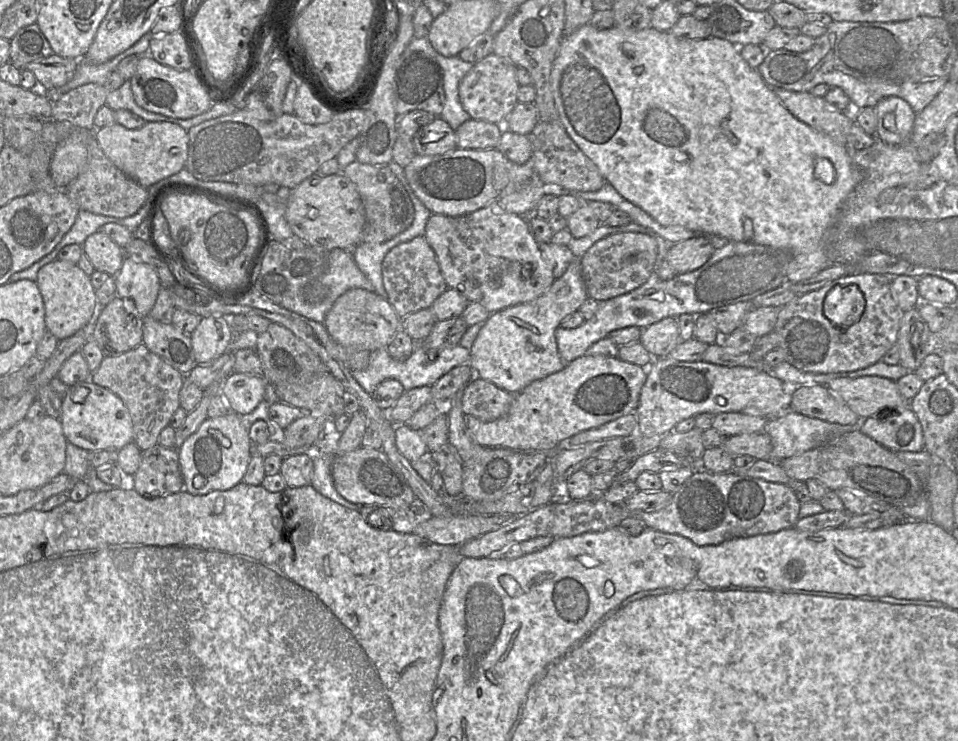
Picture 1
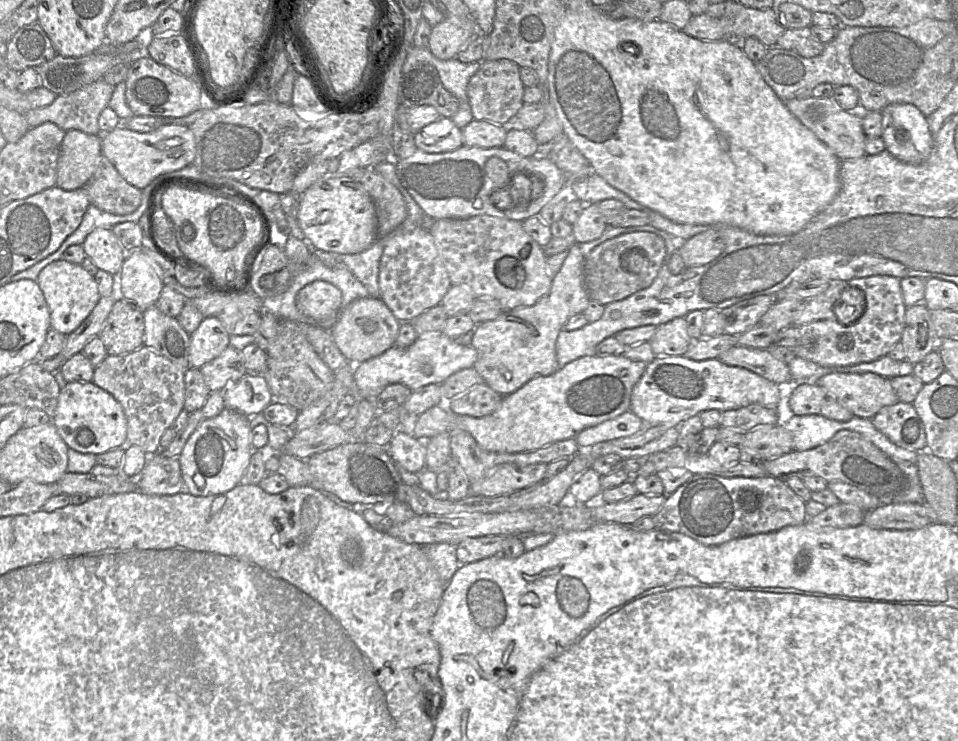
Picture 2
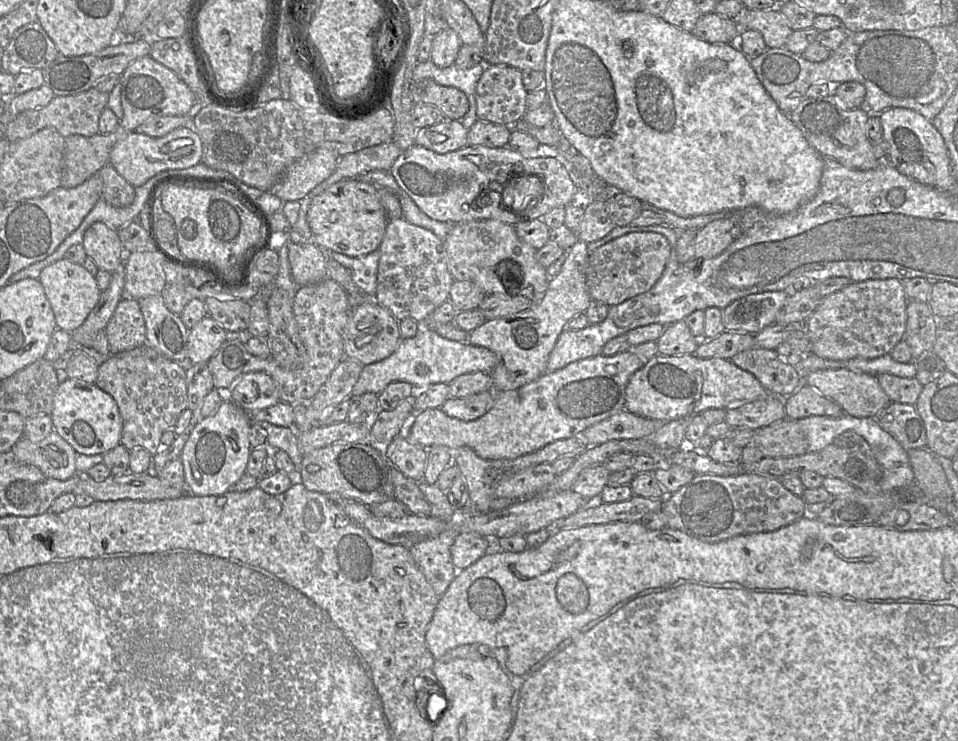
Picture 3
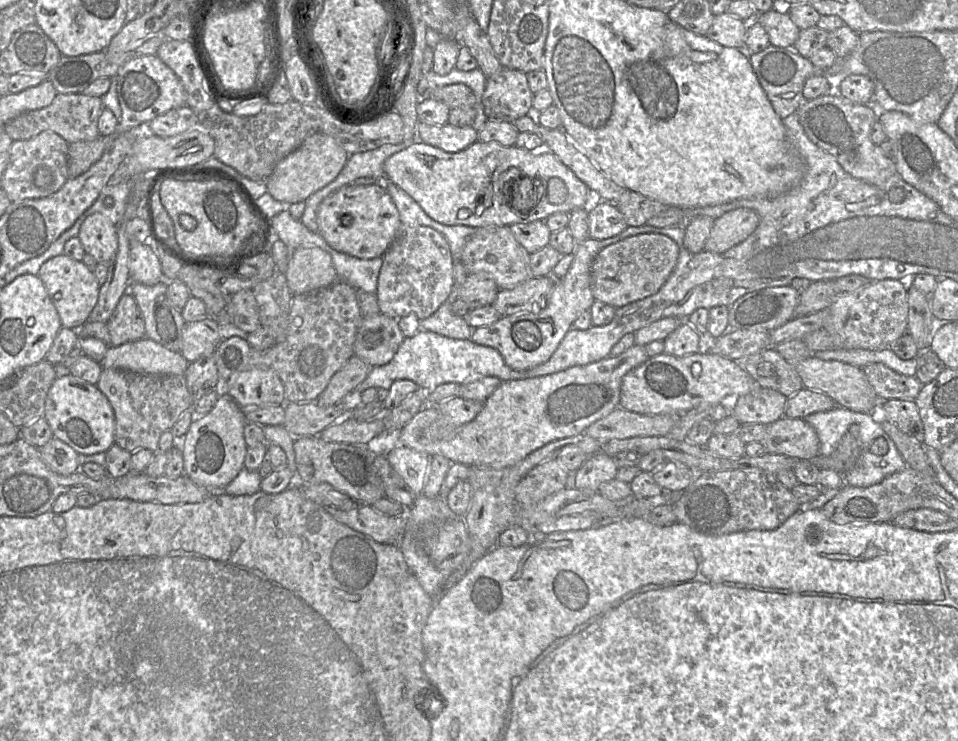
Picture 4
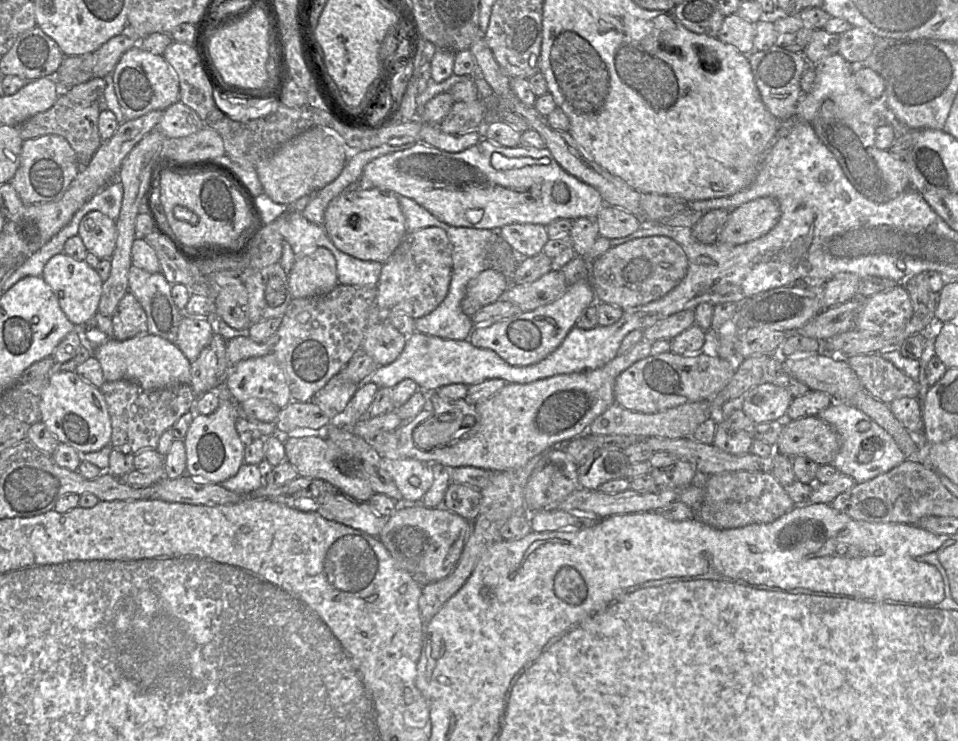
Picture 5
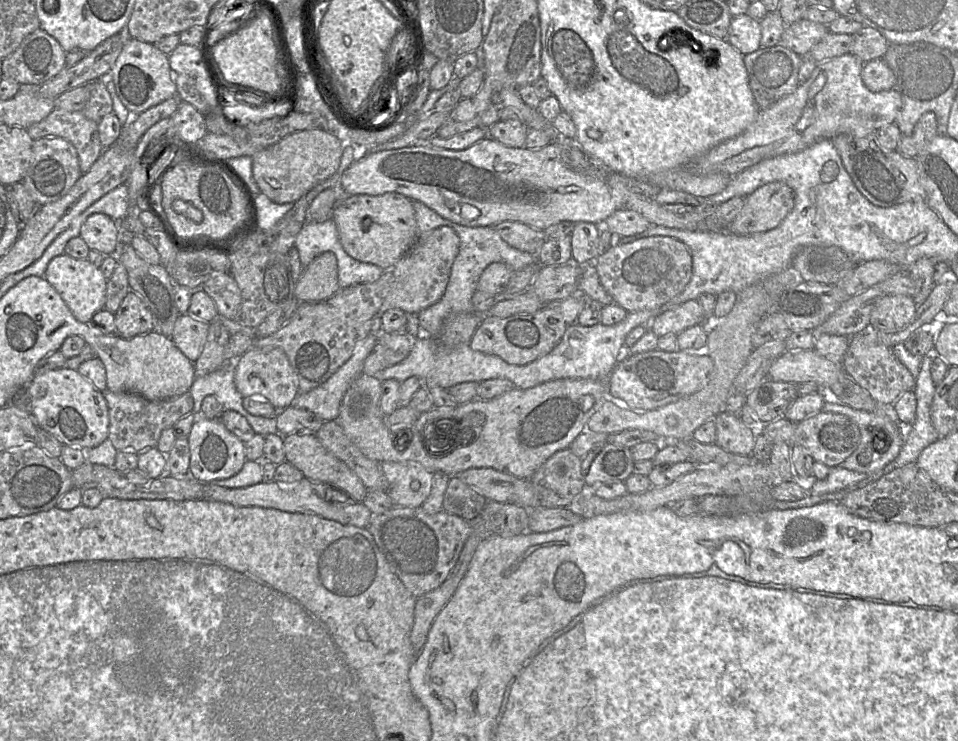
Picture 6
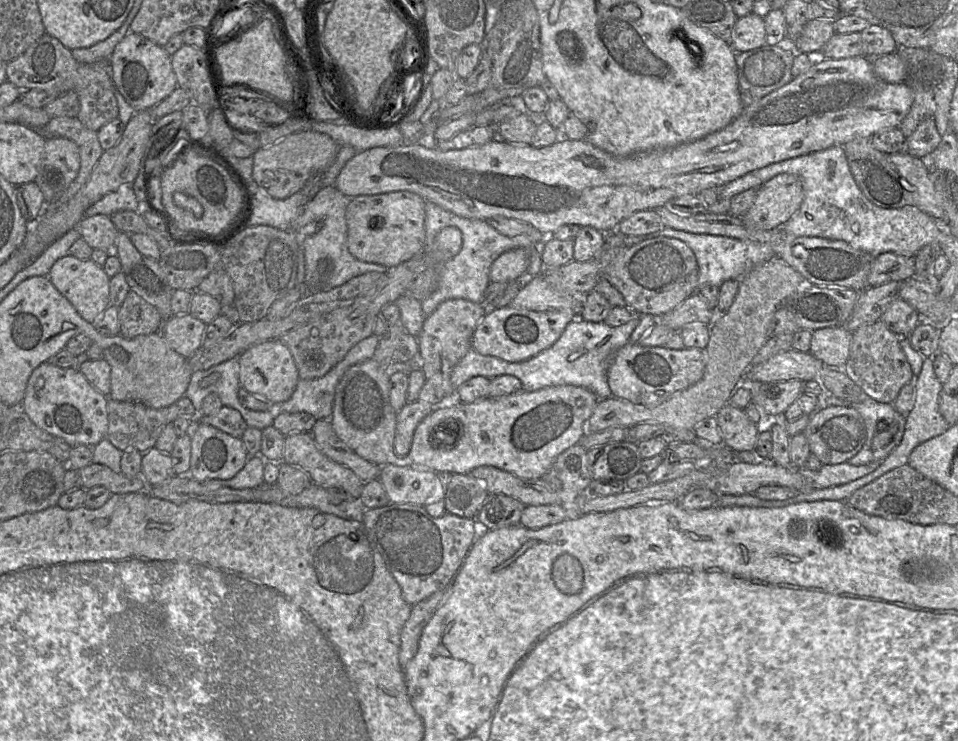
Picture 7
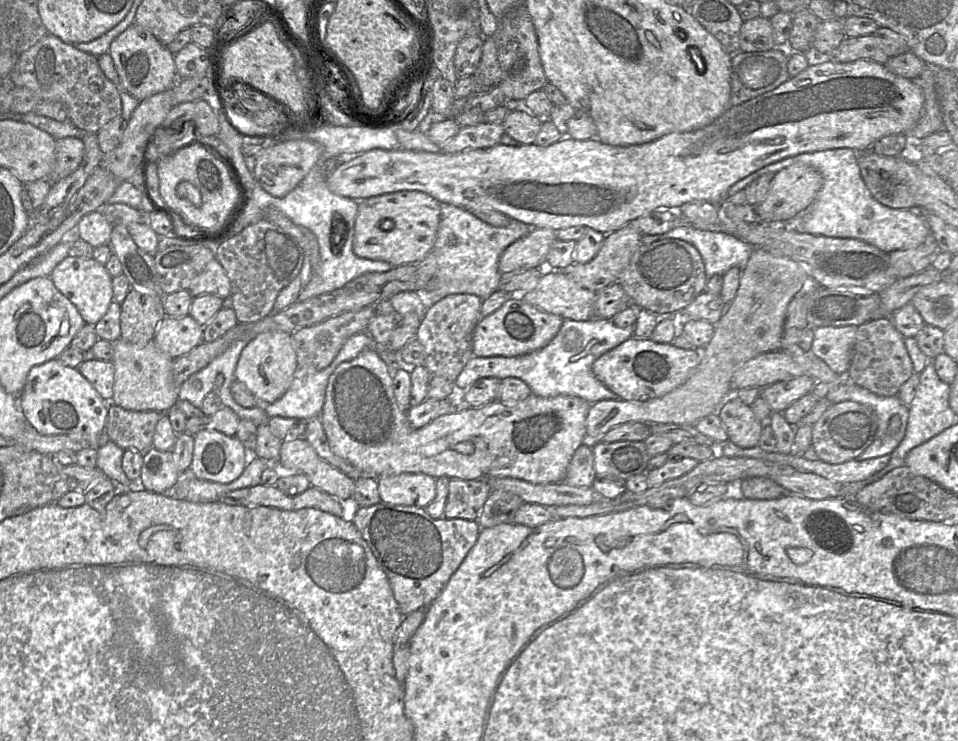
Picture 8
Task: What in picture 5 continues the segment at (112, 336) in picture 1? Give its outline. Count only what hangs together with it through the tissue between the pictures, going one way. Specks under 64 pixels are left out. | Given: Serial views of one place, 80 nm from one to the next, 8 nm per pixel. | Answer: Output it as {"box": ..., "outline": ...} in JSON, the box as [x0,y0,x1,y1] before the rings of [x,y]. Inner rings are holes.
{"box":[112,291,148,341],"outline":[[[128,291],[112,316],[113,336],[123,341],[148,333],[147,315],[134,294]]]}

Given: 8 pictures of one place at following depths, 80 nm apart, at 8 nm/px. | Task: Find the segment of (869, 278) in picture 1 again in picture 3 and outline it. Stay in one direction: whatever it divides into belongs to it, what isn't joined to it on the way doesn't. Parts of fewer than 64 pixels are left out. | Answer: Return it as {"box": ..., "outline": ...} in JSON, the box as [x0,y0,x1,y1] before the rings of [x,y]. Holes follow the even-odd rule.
{"box":[806,279,907,360],"outline":[[[898,279],[851,282],[826,296],[806,318],[811,353],[828,360],[873,359],[891,350],[904,338],[907,321],[904,283]]]}

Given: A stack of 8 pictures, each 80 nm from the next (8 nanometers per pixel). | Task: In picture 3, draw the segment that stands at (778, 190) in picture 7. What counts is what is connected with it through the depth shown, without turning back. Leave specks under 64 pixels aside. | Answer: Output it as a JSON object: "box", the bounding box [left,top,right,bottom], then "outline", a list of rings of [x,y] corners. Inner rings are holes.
{"box":[695,218,740,259],"outline":[[[729,218],[710,222],[697,232],[695,258],[710,259],[720,255],[739,235],[740,227]]]}

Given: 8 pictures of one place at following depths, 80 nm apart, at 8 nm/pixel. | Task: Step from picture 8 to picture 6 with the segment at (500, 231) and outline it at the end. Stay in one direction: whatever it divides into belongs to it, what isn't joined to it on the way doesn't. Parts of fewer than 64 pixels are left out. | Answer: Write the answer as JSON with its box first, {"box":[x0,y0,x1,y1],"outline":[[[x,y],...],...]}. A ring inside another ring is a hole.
{"box":[413,201,538,337],"outline":[[[413,201],[413,207],[419,234],[430,232],[441,226],[448,226],[457,233],[460,240],[459,251],[452,264],[449,281],[443,296],[436,303],[418,313],[418,321],[422,333],[427,336],[437,337],[441,332],[444,320],[449,315],[453,313],[474,312],[471,299],[474,292],[477,290],[477,283],[482,272],[489,264],[502,262],[505,263],[512,271],[516,271],[526,266],[538,263],[537,255],[532,255],[513,248],[501,238],[494,227],[468,227],[456,224],[441,217],[438,213],[420,201]]]}

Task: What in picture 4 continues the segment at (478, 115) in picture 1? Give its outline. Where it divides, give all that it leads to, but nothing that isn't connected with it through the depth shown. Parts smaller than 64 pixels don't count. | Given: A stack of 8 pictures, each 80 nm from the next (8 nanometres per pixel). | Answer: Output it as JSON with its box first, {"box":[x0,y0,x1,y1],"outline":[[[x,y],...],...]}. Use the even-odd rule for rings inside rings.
{"box":[482,67,533,122],"outline":[[[502,67],[487,77],[482,105],[488,120],[514,122],[532,113],[533,97],[526,73]]]}

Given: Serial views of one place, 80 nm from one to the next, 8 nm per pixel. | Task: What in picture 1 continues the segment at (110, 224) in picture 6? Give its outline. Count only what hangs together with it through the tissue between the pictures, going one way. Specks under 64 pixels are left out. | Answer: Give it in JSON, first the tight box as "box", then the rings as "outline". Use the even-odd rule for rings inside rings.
{"box":[83,232,125,276],"outline":[[[95,232],[83,243],[83,252],[97,271],[115,276],[121,269],[125,257],[124,250],[107,234]]]}

